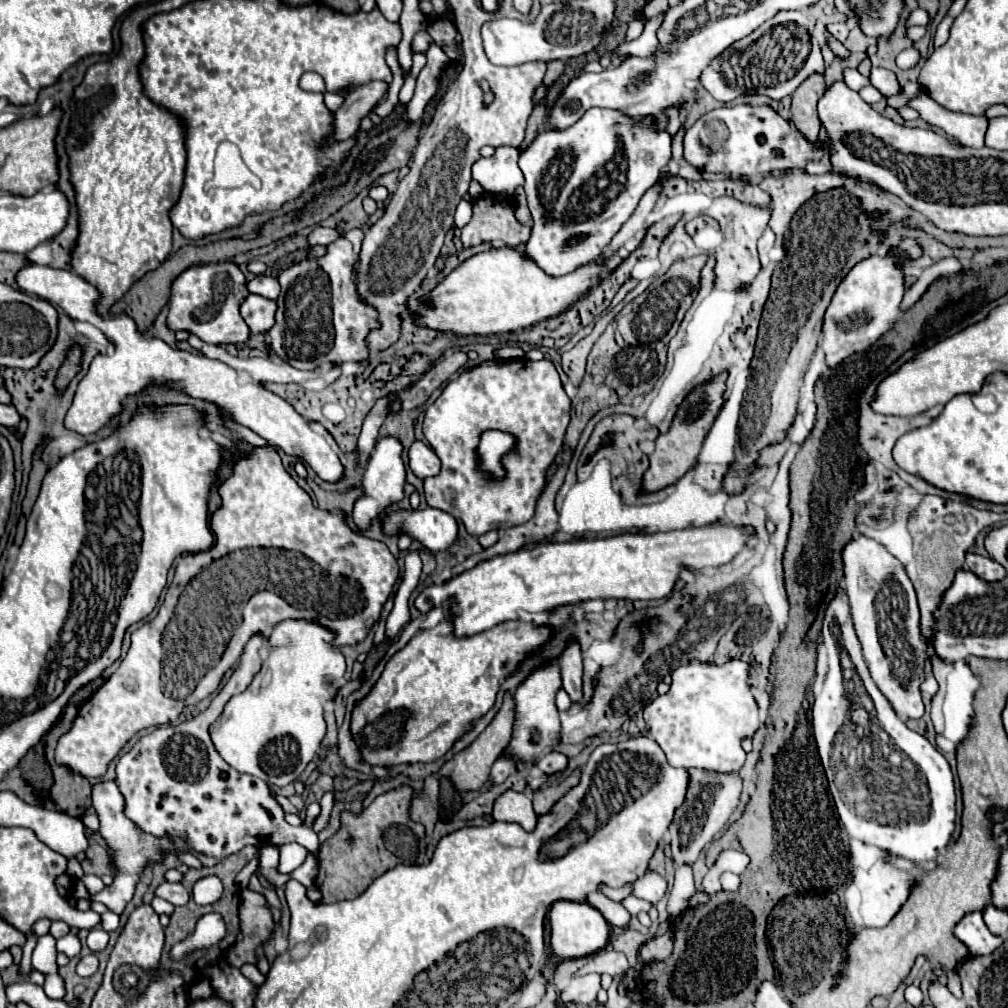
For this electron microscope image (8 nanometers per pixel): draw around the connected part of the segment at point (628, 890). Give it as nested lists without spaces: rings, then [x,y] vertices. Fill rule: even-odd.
[[[626,884],[624,888],[618,888],[618,890],[614,890],[614,888],[608,888],[608,886],[600,886],[600,892],[604,892],[608,898],[612,898],[612,900],[620,902],[624,896],[632,894],[632,884]]]

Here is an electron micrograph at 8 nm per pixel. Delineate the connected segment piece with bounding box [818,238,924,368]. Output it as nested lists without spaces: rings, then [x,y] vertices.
[[[916,238],[902,240],[894,250],[888,250],[882,256],[870,256],[860,260],[838,284],[830,308],[822,320],[822,340],[818,346],[826,354],[826,364],[830,368],[838,366],[854,352],[864,352],[870,344],[874,344],[884,332],[888,332],[894,322],[902,316],[902,302],[906,296],[906,274],[904,262],[916,260],[924,254],[924,246]]]

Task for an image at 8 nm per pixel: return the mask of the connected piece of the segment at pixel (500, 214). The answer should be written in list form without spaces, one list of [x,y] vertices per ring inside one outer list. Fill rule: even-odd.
[[[482,196],[474,202],[474,216],[472,220],[462,228],[462,242],[464,248],[476,246],[480,242],[492,242],[492,240],[502,240],[502,242],[520,242],[522,244],[528,240],[530,236],[530,228],[522,226],[516,218],[514,212],[508,208],[508,200],[504,198],[494,198],[494,196]]]

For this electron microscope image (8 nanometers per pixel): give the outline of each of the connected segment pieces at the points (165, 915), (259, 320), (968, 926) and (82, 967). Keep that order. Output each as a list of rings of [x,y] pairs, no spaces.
[[[155,897],[152,900],[151,906],[153,910],[159,915],[160,923],[163,927],[167,927],[170,921],[170,916],[175,907],[168,901]]]
[[[250,294],[240,306],[240,314],[246,320],[246,324],[250,326],[250,332],[262,334],[262,332],[268,332],[274,326],[276,302],[266,300],[264,296]]]
[[[968,912],[954,928],[954,936],[966,944],[970,956],[988,956],[1004,944],[1002,936],[994,936],[984,920],[982,912]]]
[[[88,954],[88,956],[82,956],[82,960],[78,962],[78,974],[80,976],[92,976],[94,972],[98,970],[98,956],[96,954]]]

